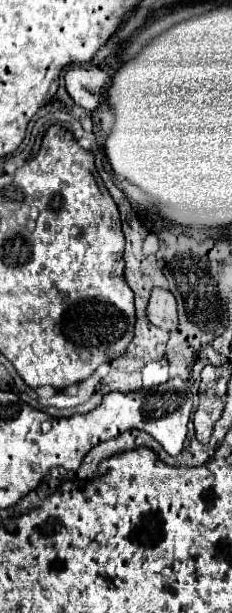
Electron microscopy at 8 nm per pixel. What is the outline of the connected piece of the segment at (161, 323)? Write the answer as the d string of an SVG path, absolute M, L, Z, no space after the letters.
M154 289L152 291L146 313L148 313L150 323L164 329L164 331L174 331L174 325L178 325L176 299L166 289Z

